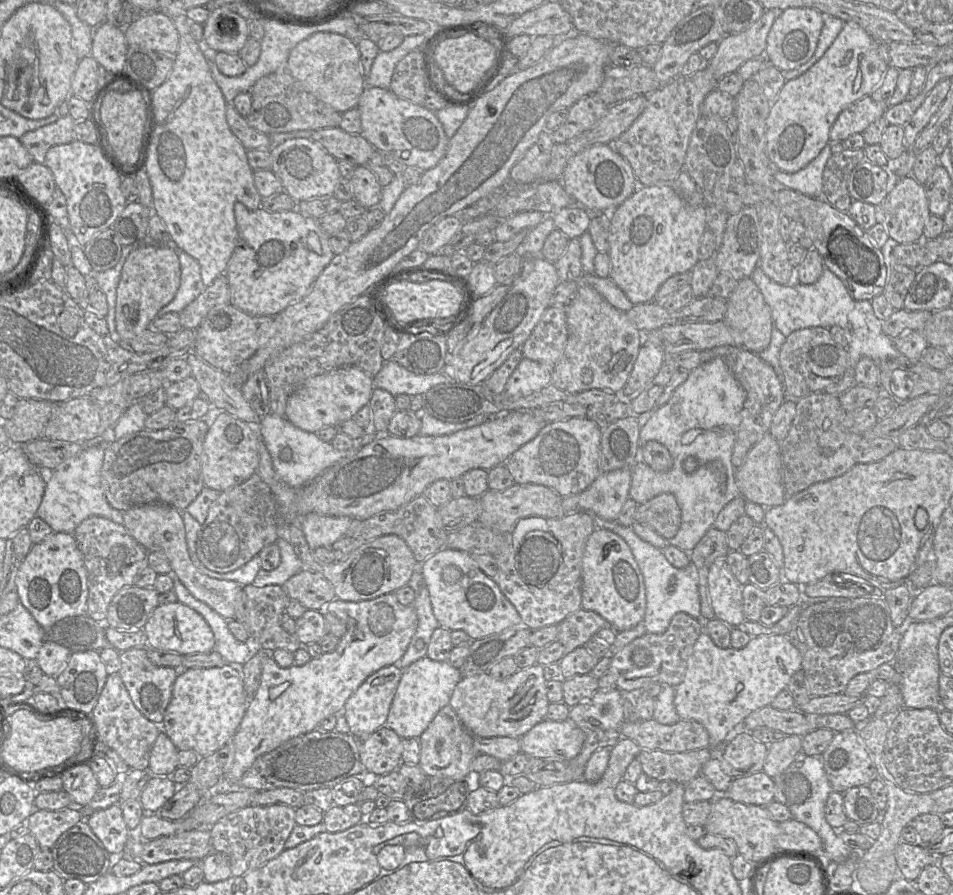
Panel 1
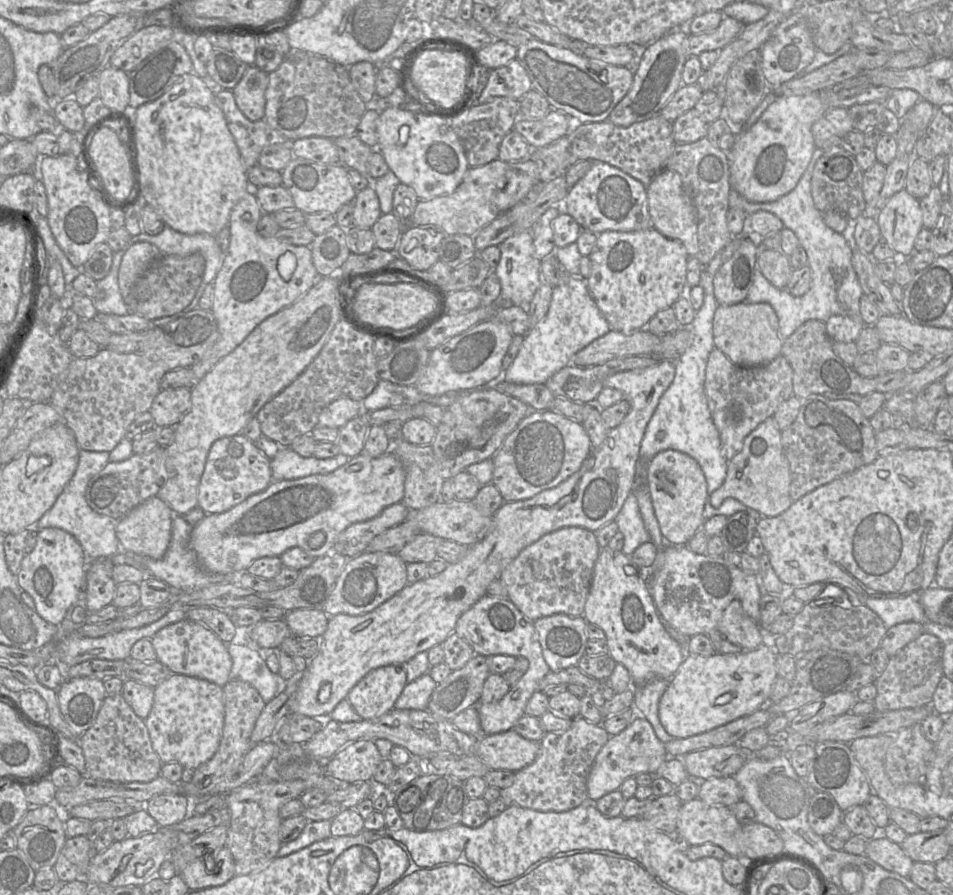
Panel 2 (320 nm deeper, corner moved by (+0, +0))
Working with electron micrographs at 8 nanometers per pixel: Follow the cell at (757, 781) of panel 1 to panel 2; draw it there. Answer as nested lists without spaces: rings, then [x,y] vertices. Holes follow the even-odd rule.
[[[733,776],[709,778],[699,781],[699,795],[707,804],[727,807],[742,800],[742,790]]]

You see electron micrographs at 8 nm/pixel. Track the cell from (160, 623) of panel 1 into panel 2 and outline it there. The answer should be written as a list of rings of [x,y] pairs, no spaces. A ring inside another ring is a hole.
[[[188,618],[160,629],[152,638],[157,660],[172,673],[208,680],[222,687],[230,681],[232,659],[227,644],[208,627]]]

